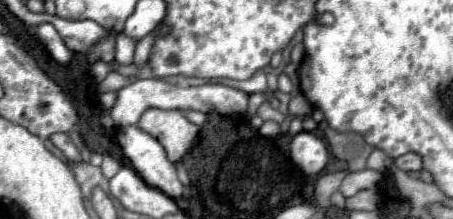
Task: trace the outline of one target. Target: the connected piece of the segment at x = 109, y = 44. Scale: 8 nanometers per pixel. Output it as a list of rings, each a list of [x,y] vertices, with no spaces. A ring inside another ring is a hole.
[[[109,34],[109,38],[101,40],[89,54],[87,54],[87,60],[89,62],[97,62],[97,60],[105,60],[105,62],[111,62],[115,58],[113,54],[113,48],[115,48],[115,36],[117,34]]]

